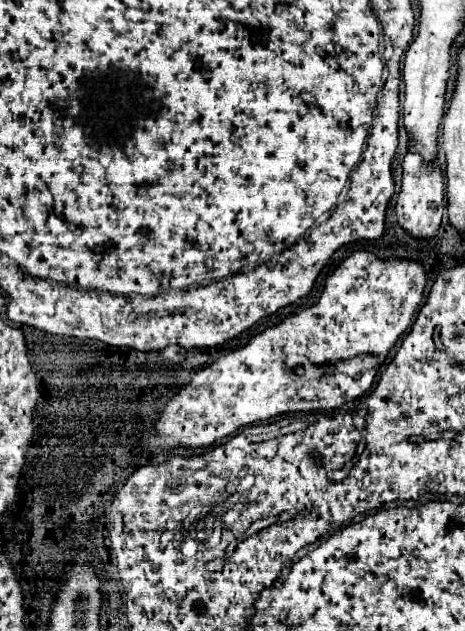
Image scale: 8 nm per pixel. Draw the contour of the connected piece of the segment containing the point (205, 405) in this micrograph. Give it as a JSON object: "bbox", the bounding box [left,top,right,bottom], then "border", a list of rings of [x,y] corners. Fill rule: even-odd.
{"bbox":[143,249,427,453],"border":[[[368,249],[351,253],[331,273],[327,287],[317,305],[302,309],[275,327],[255,335],[245,347],[235,349],[215,363],[203,367],[165,407],[159,423],[151,429],[143,447],[149,453],[169,447],[201,447],[211,445],[239,427],[255,425],[263,419],[293,411],[327,411],[337,409],[345,401],[361,397],[377,375],[377,367],[357,377],[339,373],[337,369],[321,375],[317,385],[303,379],[303,367],[287,369],[285,357],[291,353],[305,355],[311,363],[335,363],[343,357],[373,353],[379,363],[385,361],[397,339],[411,325],[421,305],[427,271],[421,261],[389,257],[381,259]],[[349,289],[347,293],[343,293]],[[339,295],[353,295],[345,303]]]}

